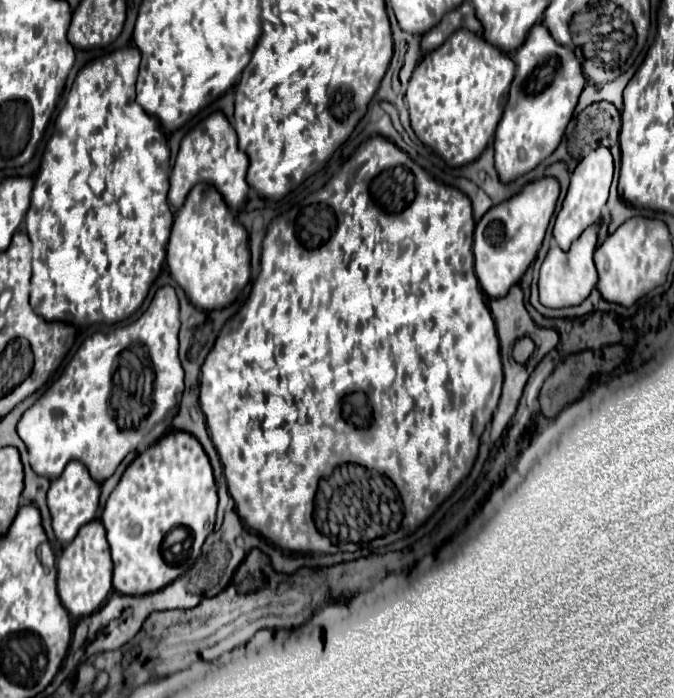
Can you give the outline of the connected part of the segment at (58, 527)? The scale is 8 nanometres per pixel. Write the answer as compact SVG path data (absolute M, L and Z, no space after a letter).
M76 460L70 462L64 468L62 476L52 480L50 490L48 490L48 508L50 508L52 528L54 528L58 542L68 544L70 540L74 540L74 536L84 524L94 520L96 510L98 510L98 498L100 498L100 484L92 480L92 476L88 474L82 462L76 462Z

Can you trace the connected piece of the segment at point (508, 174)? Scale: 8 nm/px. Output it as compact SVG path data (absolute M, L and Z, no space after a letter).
M536 24L530 30L526 44L516 52L514 62L516 76L494 136L496 172L504 184L528 174L558 148L578 104L578 96L586 86L586 78L574 52L556 44L544 24Z

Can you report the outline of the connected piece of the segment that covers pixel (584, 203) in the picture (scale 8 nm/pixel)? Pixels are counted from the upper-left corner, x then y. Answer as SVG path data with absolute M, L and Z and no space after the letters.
M600 146L596 150L592 150L574 170L572 180L570 180L570 188L568 194L564 198L562 210L556 216L556 224L554 224L554 238L558 242L558 246L566 252L570 248L570 244L590 226L596 224L600 220L602 208L608 200L608 190L612 184L612 176L614 176L614 162L612 162L612 154L608 148Z

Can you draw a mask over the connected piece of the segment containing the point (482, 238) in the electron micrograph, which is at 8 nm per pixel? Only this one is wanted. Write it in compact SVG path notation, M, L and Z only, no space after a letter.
M542 178L530 182L514 198L490 208L476 224L474 246L472 246L476 258L476 276L482 290L490 298L506 296L510 286L518 284L524 272L528 270L528 266L534 262L542 246L548 222L554 214L558 194L560 194L560 184L554 178Z

